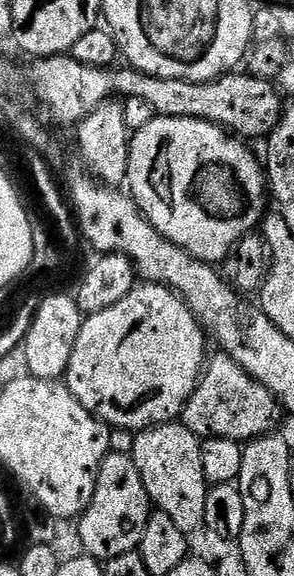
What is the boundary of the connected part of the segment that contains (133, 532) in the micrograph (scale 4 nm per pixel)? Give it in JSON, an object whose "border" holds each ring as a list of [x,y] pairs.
{"border":[[[109,452],[98,472],[98,484],[94,484],[94,496],[78,519],[80,542],[84,545],[83,553],[89,558],[107,560],[114,556],[122,556],[131,550],[136,550],[142,540],[142,532],[146,532],[148,516],[153,513],[153,510],[154,507],[146,492],[146,484],[142,484],[142,476],[134,464],[131,454]]]}

